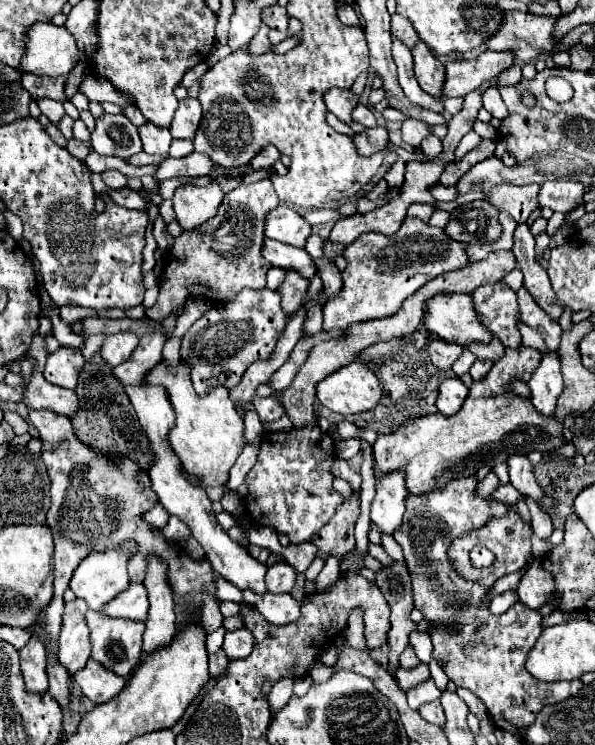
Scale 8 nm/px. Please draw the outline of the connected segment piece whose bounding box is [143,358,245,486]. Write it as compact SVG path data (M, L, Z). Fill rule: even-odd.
M161 358L157 368L151 368L145 374L143 384L163 386L167 392L167 398L175 410L175 426L173 430L169 430L169 444L173 452L177 452L183 468L189 474L199 476L203 486L225 484L231 466L235 464L237 456L245 446L243 438L245 426L243 420L237 416L237 410L229 398L227 388L209 388L205 396L197 396L197 392L191 386L189 372L191 372L189 362L179 360L177 366L167 366L165 358Z

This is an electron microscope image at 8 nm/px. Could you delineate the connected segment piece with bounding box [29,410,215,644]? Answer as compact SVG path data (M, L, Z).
M33 410L29 412L29 420L39 430L39 438L43 442L41 458L51 480L51 506L47 512L47 526L55 538L55 594L47 606L45 630L49 632L53 644L57 644L57 632L61 630L63 592L67 590L73 568L77 568L77 564L89 552L115 548L127 538L139 542L139 552L129 562L131 582L141 582L145 578L145 556L155 552L169 562L169 584L177 596L189 598L191 592L199 594L203 590L215 594L213 570L209 562L193 562L185 556L181 546L173 546L163 536L153 534L151 526L141 520L141 514L157 504L157 496L151 490L151 480L147 474L137 474L137 464L113 464L113 460L105 460L105 456L97 456L97 452L85 448L85 444L73 436L73 426L69 424L67 416L47 410Z

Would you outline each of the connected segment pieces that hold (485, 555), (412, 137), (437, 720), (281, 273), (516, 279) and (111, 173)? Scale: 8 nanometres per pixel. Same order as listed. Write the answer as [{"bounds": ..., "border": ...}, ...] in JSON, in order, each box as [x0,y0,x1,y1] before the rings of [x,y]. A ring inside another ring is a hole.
[{"bounds":[470,546,495,568],"border":[[[476,546],[470,552],[470,559],[476,568],[485,568],[494,562],[495,555],[485,547]]]},{"bounds":[401,118,431,148],"border":[[[407,118],[403,122],[403,126],[401,126],[401,134],[403,134],[403,142],[407,142],[413,148],[417,148],[421,144],[421,140],[425,140],[431,134],[431,126],[427,122]]]},{"bounds":[419,700,445,728],"border":[[[439,700],[427,702],[427,704],[419,706],[419,714],[421,714],[427,722],[437,724],[437,726],[441,726],[441,728],[443,728],[443,724],[445,724],[445,714],[443,714],[443,708],[441,708],[441,702],[439,702]]]},{"bounds":[267,266,285,290],"border":[[[277,266],[269,268],[269,272],[267,272],[267,288],[277,290],[283,284],[283,280],[285,280],[285,270],[283,268],[277,268]]]},{"bounds":[503,268,523,290],"border":[[[515,268],[513,272],[509,272],[505,278],[503,278],[503,282],[511,288],[511,290],[519,290],[521,288],[521,284],[523,284],[523,272],[519,270],[519,268]]]},{"bounds":[101,170,127,190],"border":[[[107,170],[107,172],[103,172],[101,176],[103,176],[103,182],[105,182],[107,186],[115,188],[115,190],[127,186],[127,178],[125,178],[119,170]]]}]

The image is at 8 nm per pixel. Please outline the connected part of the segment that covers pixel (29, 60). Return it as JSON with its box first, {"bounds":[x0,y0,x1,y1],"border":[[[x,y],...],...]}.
{"bounds":[21,22,79,76],"border":[[[37,22],[25,30],[25,54],[21,70],[39,76],[67,76],[79,62],[79,50],[71,32],[53,22]]]}

